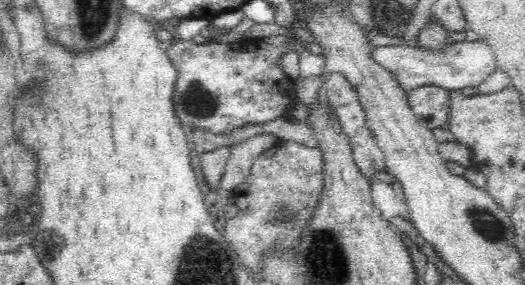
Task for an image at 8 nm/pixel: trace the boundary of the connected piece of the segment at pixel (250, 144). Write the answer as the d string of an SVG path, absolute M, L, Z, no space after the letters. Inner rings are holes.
M267 132L264 134L254 135L252 138L245 140L242 144L231 144L231 153L224 167L219 190L221 197L227 196L248 176L251 162L267 148L280 138Z

